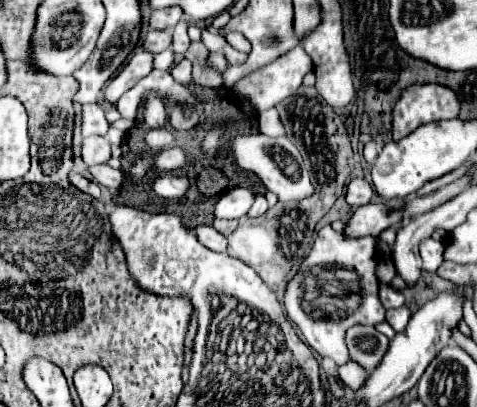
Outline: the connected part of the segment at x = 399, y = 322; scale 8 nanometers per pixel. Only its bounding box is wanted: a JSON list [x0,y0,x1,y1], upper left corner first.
[387,306,411,332]

